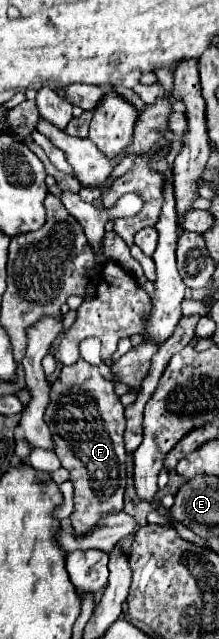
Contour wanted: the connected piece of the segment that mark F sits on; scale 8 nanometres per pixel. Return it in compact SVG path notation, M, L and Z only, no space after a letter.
M78 359L74 365L64 365L60 377L50 387L50 403L44 413L44 421L50 427L54 439L54 451L62 461L62 467L70 471L70 481L74 485L74 513L70 515L72 527L78 535L88 533L100 517L108 513L122 511L124 489L126 489L126 449L124 449L124 407L114 393L114 383L100 375L96 365Z

